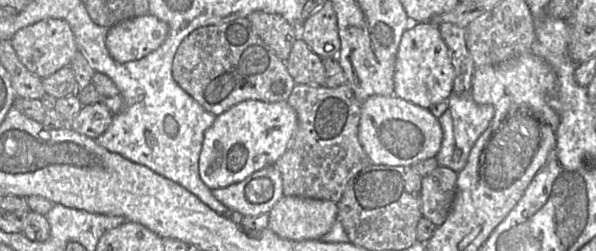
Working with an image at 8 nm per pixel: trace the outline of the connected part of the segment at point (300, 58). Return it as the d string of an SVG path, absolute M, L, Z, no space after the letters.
M297 38L285 63L296 84L324 85L327 74L323 59L303 39Z

